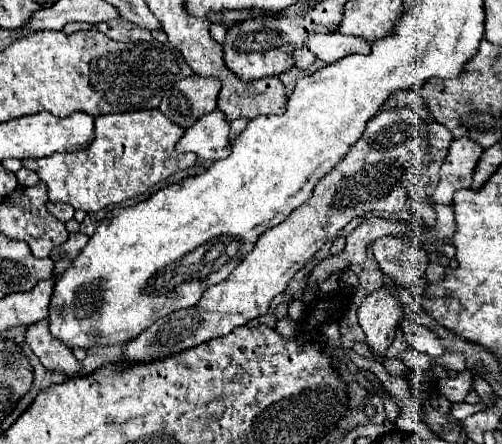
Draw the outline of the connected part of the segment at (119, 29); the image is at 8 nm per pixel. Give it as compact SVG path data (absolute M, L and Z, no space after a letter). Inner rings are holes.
M122 17L102 21L96 27L100 33L104 33L114 41L150 41L152 39L152 33L148 29L142 29L130 21L124 21Z

